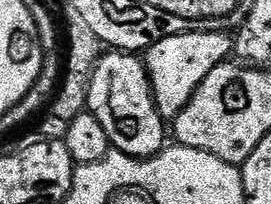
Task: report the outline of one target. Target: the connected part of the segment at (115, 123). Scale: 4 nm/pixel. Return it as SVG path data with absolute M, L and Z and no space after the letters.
M108 52L101 57L94 76L90 80L87 113L93 114L98 120L98 124L102 124L111 149L120 150L124 154L129 154L132 158L143 159L153 158L165 149L164 126L166 126L166 119L163 118L156 107L156 101L152 95L152 85L148 79L148 68L144 64L144 59L135 53Z

